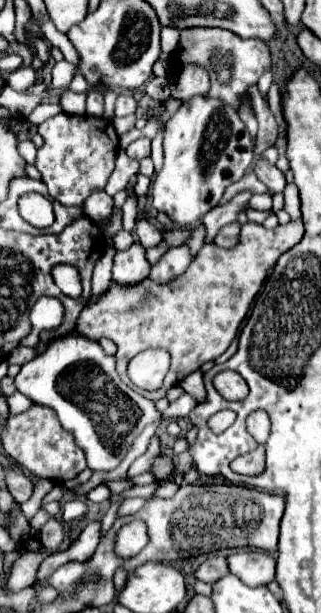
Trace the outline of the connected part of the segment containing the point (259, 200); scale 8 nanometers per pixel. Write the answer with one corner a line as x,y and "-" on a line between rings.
266,192
266,194
254,194
248,202
250,208
256,208
256,210
270,210
272,208
272,194

